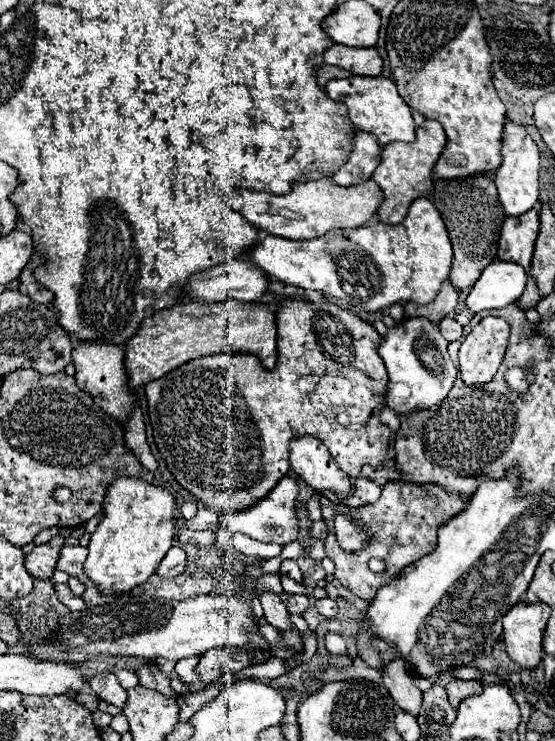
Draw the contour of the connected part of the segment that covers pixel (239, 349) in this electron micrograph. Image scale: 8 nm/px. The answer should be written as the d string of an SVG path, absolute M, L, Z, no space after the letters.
M224 301L224 303L176 303L170 309L160 309L152 317L146 317L140 323L140 329L134 337L130 337L124 345L124 363L128 375L128 387L138 389L154 379L164 377L172 369L182 363L214 353L254 353L262 357L264 367L272 369L276 365L276 321L274 313L258 303L242 303L242 301Z

